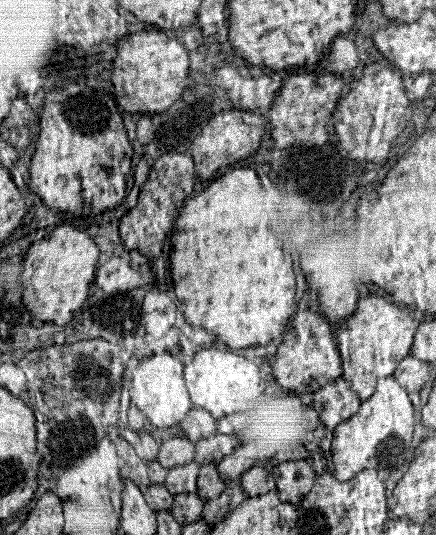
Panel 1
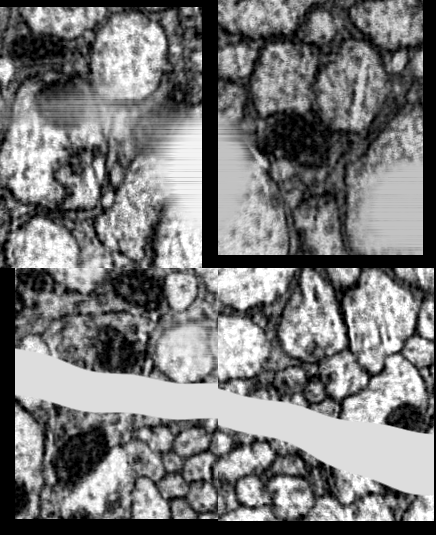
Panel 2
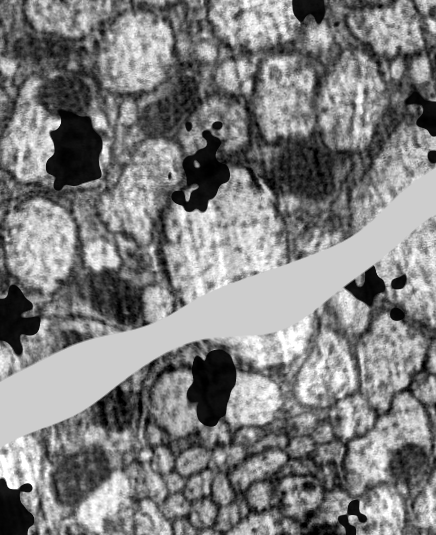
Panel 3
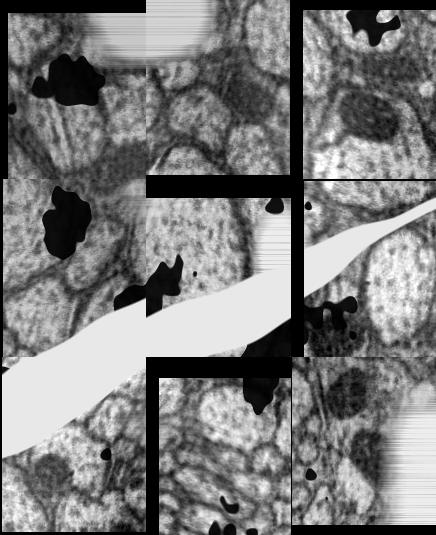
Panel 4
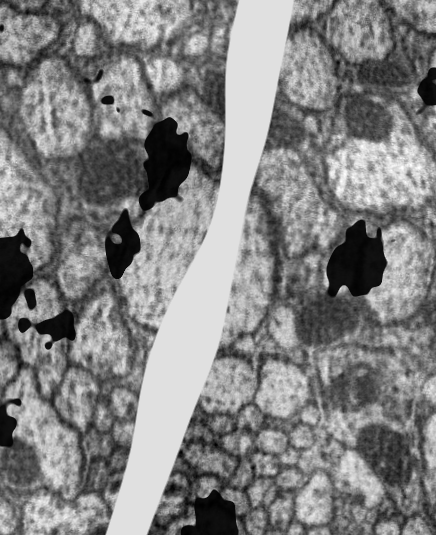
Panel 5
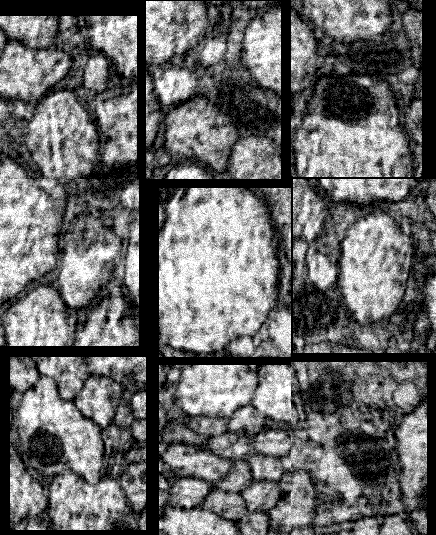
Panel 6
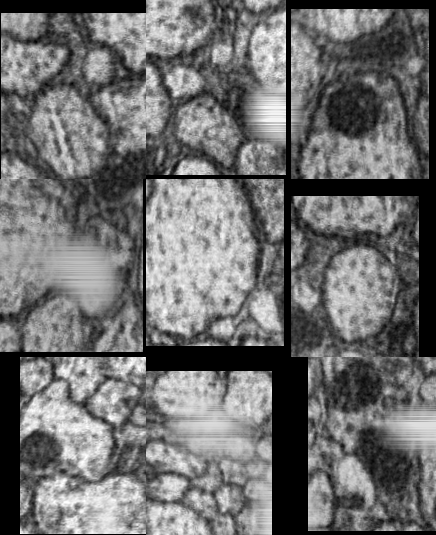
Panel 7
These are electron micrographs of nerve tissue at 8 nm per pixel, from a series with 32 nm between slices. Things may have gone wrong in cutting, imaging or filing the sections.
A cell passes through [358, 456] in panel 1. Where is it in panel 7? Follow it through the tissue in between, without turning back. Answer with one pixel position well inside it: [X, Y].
[52, 438]

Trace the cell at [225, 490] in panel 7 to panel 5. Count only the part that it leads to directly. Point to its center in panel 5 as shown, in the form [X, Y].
[262, 492]

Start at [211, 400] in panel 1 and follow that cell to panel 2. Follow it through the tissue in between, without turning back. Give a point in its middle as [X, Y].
[231, 347]

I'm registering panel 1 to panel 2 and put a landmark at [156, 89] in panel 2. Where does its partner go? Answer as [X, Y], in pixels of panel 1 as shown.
[178, 100]

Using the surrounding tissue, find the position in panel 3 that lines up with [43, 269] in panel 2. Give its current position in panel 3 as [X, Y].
[6, 270]

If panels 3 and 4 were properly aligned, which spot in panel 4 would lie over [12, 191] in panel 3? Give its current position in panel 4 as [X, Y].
[431, 221]

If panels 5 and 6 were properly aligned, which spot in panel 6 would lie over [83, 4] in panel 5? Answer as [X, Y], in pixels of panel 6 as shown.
[95, 38]

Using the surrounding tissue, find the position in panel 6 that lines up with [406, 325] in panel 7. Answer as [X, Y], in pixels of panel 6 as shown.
[417, 305]

